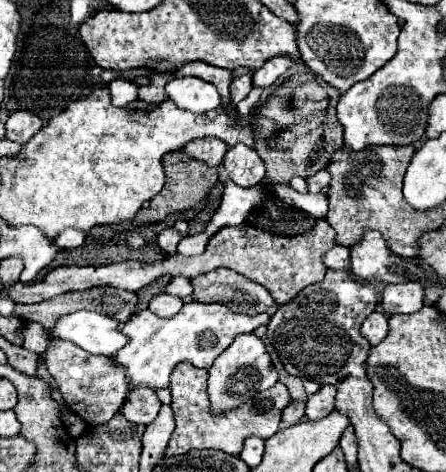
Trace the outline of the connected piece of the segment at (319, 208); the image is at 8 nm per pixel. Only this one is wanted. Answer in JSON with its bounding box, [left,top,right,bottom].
[273,184,329,218]

